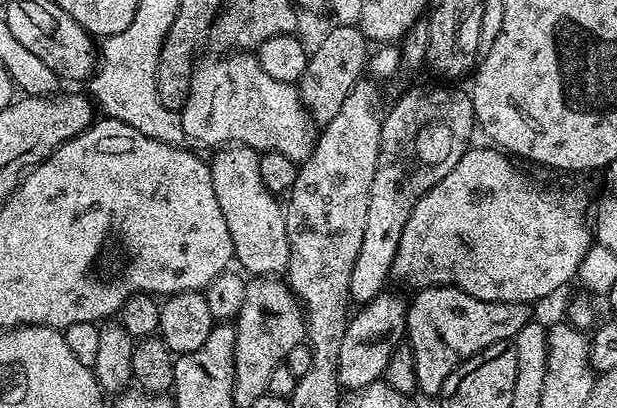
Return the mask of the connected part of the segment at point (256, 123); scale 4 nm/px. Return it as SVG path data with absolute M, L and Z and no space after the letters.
M231 51L226 55L207 55L196 64L191 70L191 86L189 87L189 95L187 101L183 105L179 113L181 119L181 127L183 128L184 138L188 142L196 141L199 145L215 145L214 147L226 147L228 145L248 145L249 148L262 151L263 153L280 152L281 155L287 156L291 161L302 163L315 149L317 140L317 125L312 120L311 114L306 106L303 105L302 99L299 97L298 88L292 82L282 81L281 79L273 79L273 75L268 75L265 67L261 67L258 56L252 55L247 51Z

